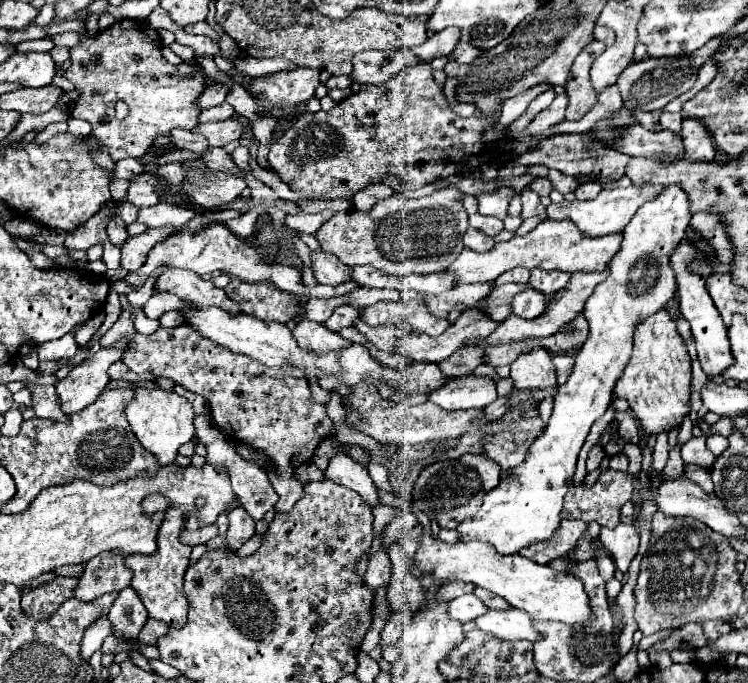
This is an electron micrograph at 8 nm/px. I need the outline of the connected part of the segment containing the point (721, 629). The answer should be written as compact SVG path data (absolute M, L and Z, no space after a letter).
M704 621L702 629L704 629L704 635L708 639L718 639L718 635L732 631L732 623L728 623L728 621Z

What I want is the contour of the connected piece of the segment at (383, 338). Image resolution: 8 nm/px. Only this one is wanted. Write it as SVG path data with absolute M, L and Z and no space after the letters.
M356 319L356 323L354 323L354 327L360 331L360 333L364 333L366 337L368 337L368 341L372 341L374 345L378 345L380 349L388 349L390 345L388 345L388 339L394 335L394 327L366 327L360 319Z

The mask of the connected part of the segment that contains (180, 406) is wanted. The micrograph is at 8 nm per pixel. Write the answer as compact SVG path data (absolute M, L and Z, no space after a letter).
M136 389L136 399L126 407L126 419L146 449L150 449L160 465L170 465L178 455L178 447L194 437L194 411L188 399L164 389Z

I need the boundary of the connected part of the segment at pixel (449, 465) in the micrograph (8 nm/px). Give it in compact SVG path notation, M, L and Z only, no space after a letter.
M462 455L458 459L436 461L422 469L414 493L412 503L422 509L430 519L436 519L444 529L456 529L464 519L476 515L478 507L482 505L482 495L496 487L500 479L498 463L486 459L486 455Z

